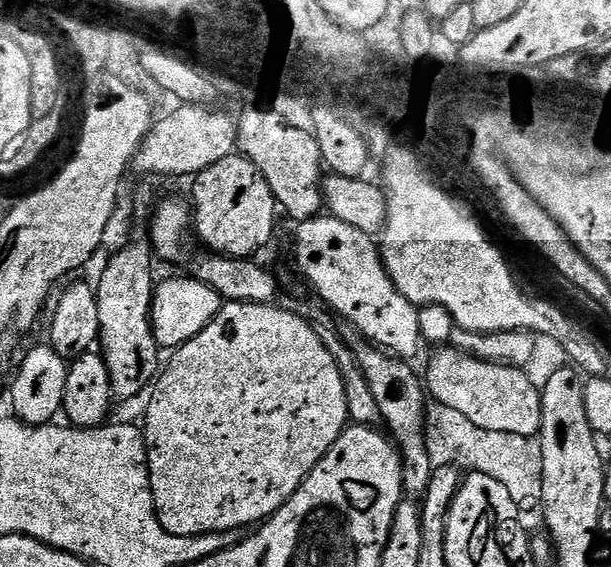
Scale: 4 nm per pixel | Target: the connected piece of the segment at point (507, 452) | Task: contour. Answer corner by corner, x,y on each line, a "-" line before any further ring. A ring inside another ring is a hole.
439,406
431,407
426,414
427,454
433,471
458,467
494,478
510,488
521,513
520,525
532,534
543,527
543,517
528,516
528,511
537,509
542,496
542,452
539,443
527,436
506,434
505,431
482,430
458,411

